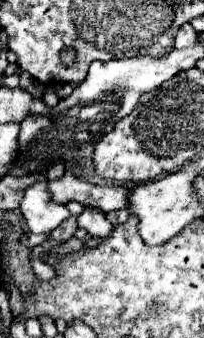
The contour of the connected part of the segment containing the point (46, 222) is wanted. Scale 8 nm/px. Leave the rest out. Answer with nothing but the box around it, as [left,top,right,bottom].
[19,180,71,234]

